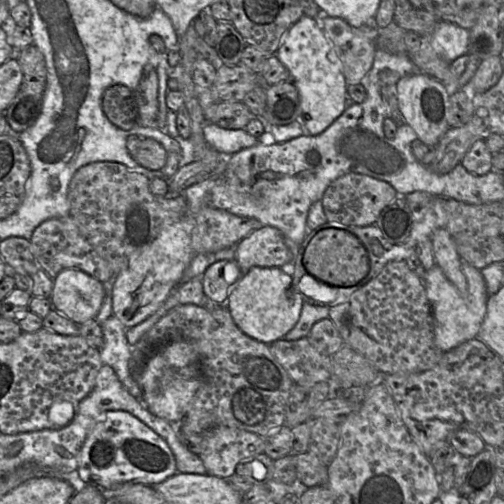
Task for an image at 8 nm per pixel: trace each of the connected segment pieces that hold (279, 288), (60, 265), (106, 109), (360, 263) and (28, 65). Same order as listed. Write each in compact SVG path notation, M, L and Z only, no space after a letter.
M280 267L250 268L242 273L227 299L227 309L240 330L268 345L282 339L295 326L302 305L303 298L293 285L293 278Z
M98 161L86 164L80 167L73 175L68 188L69 216L62 218L51 218L42 222L34 230L31 242L31 251L38 262L39 268L42 268L52 279L54 279L60 271L67 268L81 270L90 276L96 278L101 283L116 277L122 270L126 269L130 257L134 253L138 253L148 247L159 236L159 234L170 225L178 222L188 214L188 205L183 194L173 194L168 192L165 196L156 196L149 189L149 179L143 174L137 173L126 167L125 165L112 161Z
M114 84L104 91L102 109L108 120L120 129L128 131L136 125L134 91L123 84Z
M339 228L315 229L309 232L301 244L298 254L302 257L304 275L312 276L324 288L351 287L359 283L370 270L367 249L351 232Z
M33 43L15 51L23 79L5 117L11 129L20 133L32 126L41 112L47 69L42 52Z

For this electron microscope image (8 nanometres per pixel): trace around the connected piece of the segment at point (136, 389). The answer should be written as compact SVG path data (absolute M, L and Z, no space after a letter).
M112 314L102 327L104 343L100 348L100 357L104 365L109 365L127 391L137 399L141 399L141 388L131 372L132 347L126 338L126 328Z

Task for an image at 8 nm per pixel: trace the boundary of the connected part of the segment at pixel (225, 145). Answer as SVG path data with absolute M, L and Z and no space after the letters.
M212 123L205 124L203 134L206 142L223 155L232 155L259 143L245 129L224 129Z

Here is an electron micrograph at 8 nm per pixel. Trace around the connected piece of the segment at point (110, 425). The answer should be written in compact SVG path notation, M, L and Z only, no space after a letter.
M108 411L96 422L79 455L77 477L84 484L111 489L124 483L156 485L177 473L168 443L146 424L126 411Z

